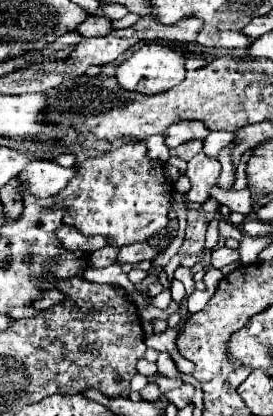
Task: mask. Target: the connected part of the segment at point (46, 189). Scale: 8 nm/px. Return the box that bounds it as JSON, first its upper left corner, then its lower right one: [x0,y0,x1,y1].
[17,160,75,198]

